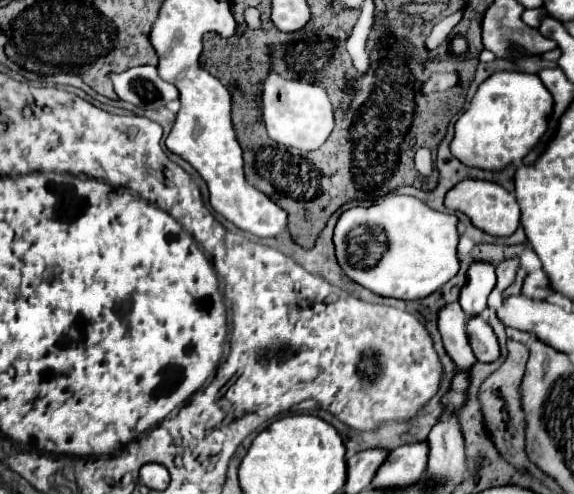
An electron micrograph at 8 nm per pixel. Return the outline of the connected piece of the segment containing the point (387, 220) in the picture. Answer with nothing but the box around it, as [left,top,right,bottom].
[334,195,458,299]

